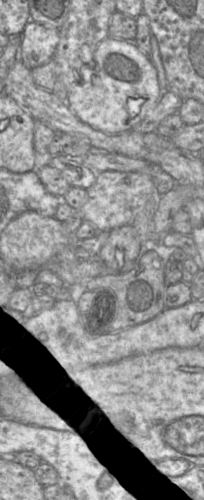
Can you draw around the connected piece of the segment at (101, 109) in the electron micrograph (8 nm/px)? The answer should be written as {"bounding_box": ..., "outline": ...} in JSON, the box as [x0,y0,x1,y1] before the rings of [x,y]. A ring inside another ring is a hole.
{"bounding_box":[66,36,161,134],"outline":[[[110,36],[97,46],[93,61],[81,69],[81,79],[68,92],[66,103],[83,123],[105,134],[130,131],[161,96],[157,71],[135,42]]]}

